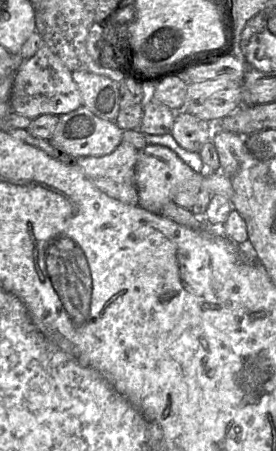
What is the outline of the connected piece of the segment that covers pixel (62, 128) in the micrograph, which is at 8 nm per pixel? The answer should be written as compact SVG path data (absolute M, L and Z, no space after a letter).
M82 105L72 112L58 116L58 122L49 141L61 152L76 159L110 154L122 142L122 134L123 130L115 121L102 119Z

